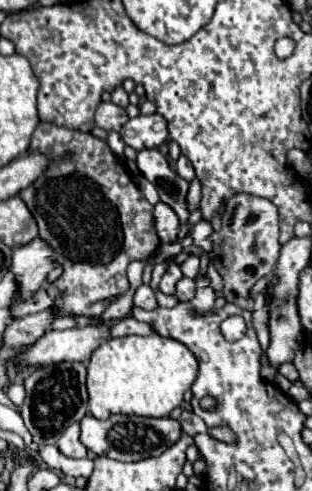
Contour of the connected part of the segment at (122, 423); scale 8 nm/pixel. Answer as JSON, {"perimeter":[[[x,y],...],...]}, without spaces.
{"perimeter":[[[85,414],[79,426],[79,440],[87,450],[93,450],[97,456],[107,456],[119,462],[135,462],[149,456],[159,456],[161,452],[165,452],[165,448],[177,442],[177,436],[181,436],[181,424],[173,418],[143,418],[115,414],[103,422],[93,418],[91,414]]]}

